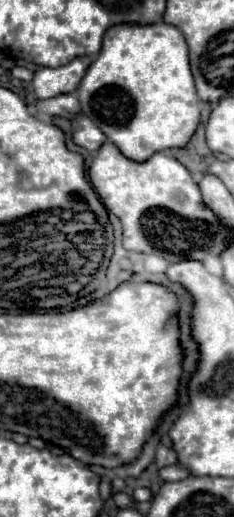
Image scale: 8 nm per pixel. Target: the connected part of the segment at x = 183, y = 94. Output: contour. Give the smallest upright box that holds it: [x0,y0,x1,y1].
[76,22,200,162]

